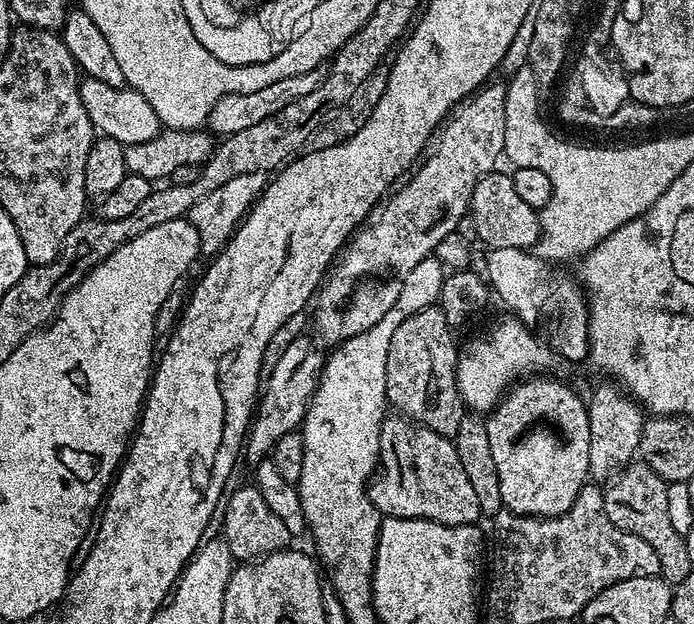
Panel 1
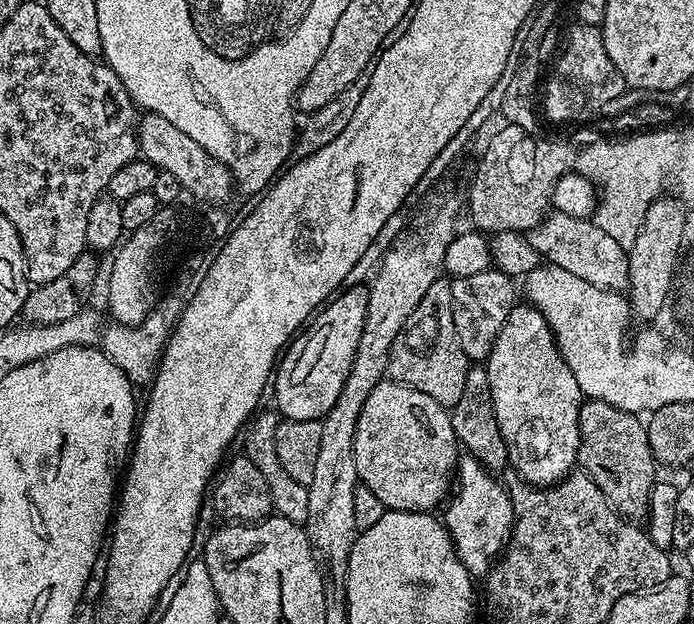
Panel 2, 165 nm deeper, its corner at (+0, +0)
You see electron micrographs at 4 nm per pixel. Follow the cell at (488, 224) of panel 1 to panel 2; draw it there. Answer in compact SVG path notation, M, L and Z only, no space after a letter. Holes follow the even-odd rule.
M553 211L545 215L540 227L533 228L526 237L534 250L538 250L551 267L570 270L570 274L590 282L590 286L619 293L627 289L628 253L621 244L614 242L614 238L610 238L610 234L606 234L606 230L596 224L595 219L570 218L566 214Z

